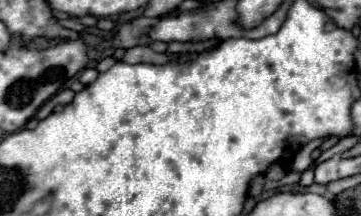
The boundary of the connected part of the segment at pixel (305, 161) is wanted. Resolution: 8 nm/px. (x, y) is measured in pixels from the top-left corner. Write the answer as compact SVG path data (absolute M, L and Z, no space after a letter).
M313 139L313 141L309 141L307 145L303 145L303 147L299 149L299 153L293 157L293 161L291 161L291 169L303 173L303 171L311 165L311 153L313 153L315 149L319 149L323 141L325 141L325 139Z

